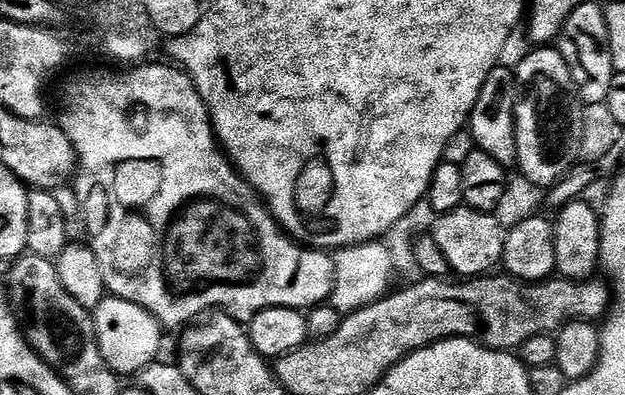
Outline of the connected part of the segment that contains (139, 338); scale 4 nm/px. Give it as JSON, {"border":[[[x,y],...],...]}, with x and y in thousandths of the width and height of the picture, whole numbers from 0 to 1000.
{"border":[[[173,747],[149,787],[149,828],[168,916],[192,957],[214,954],[256,909],[262,833],[242,790],[213,765]]]}

